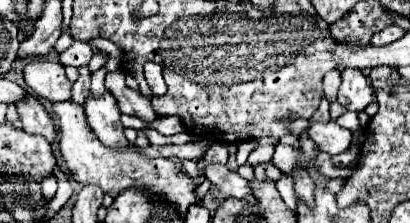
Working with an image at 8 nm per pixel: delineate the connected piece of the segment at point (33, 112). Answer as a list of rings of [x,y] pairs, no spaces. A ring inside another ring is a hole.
[[[29,96],[29,104],[17,104],[21,122],[23,122],[23,130],[29,134],[39,134],[43,136],[49,144],[53,144],[57,130],[55,124],[51,120],[51,116],[47,114],[47,110],[39,104],[37,98]]]

